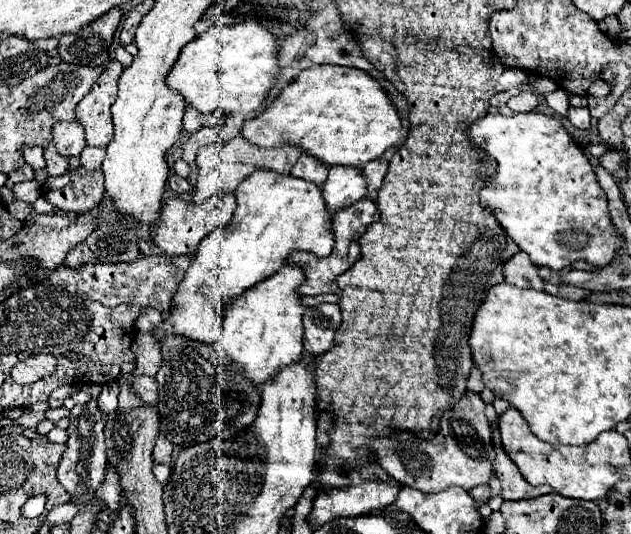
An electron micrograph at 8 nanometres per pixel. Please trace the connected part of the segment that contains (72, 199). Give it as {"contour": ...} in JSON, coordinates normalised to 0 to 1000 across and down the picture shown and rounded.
{"contour":[[[122,313],[113,320],[113,339],[100,354],[71,358],[71,373],[97,395],[132,399],[154,388],[166,365],[163,324]]]}

